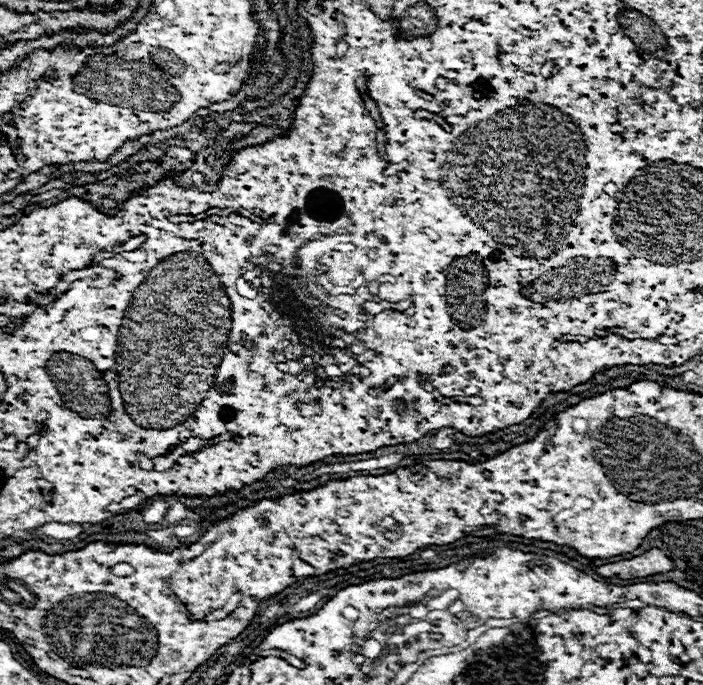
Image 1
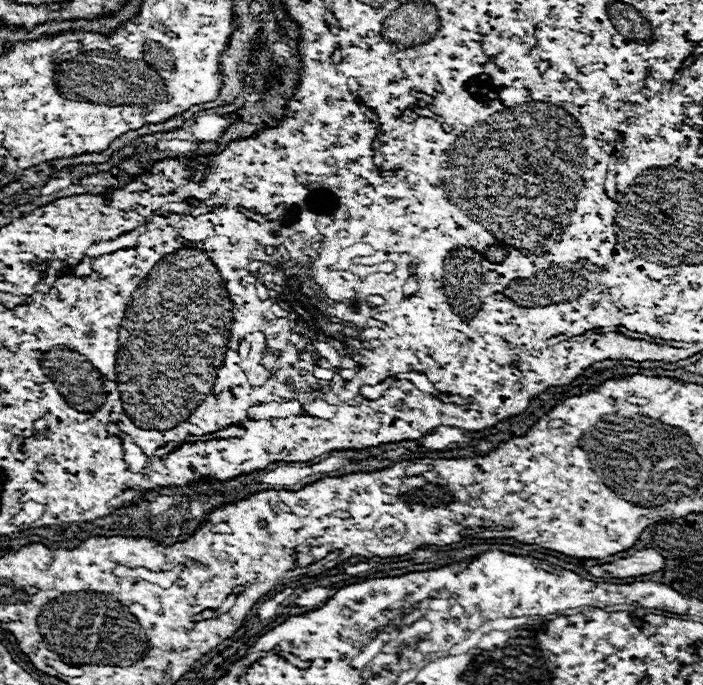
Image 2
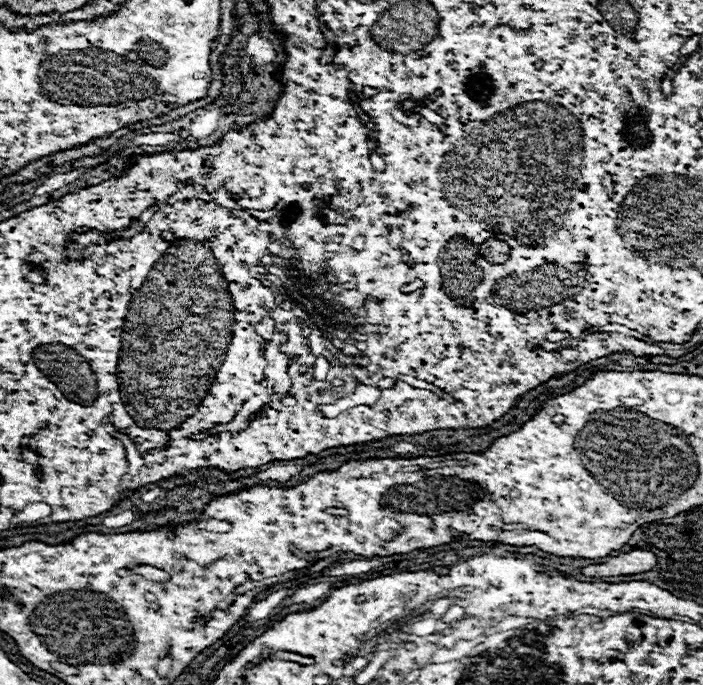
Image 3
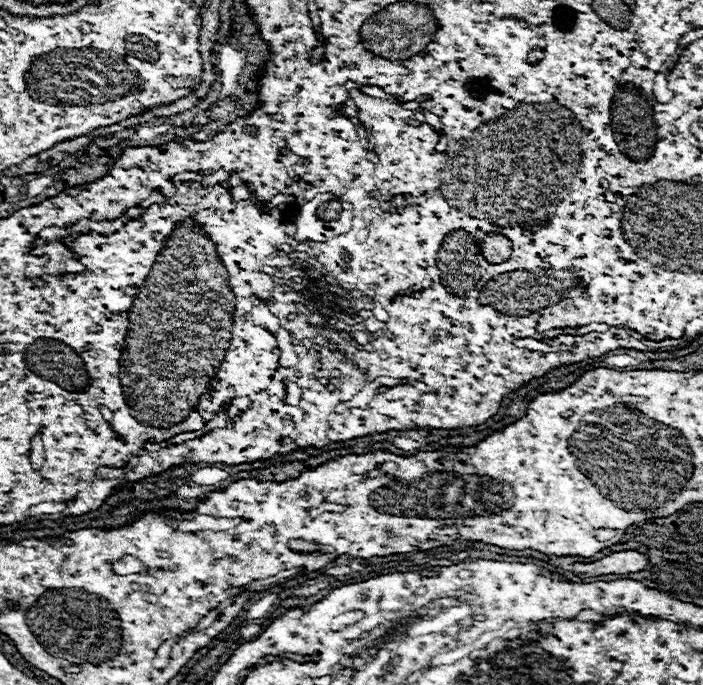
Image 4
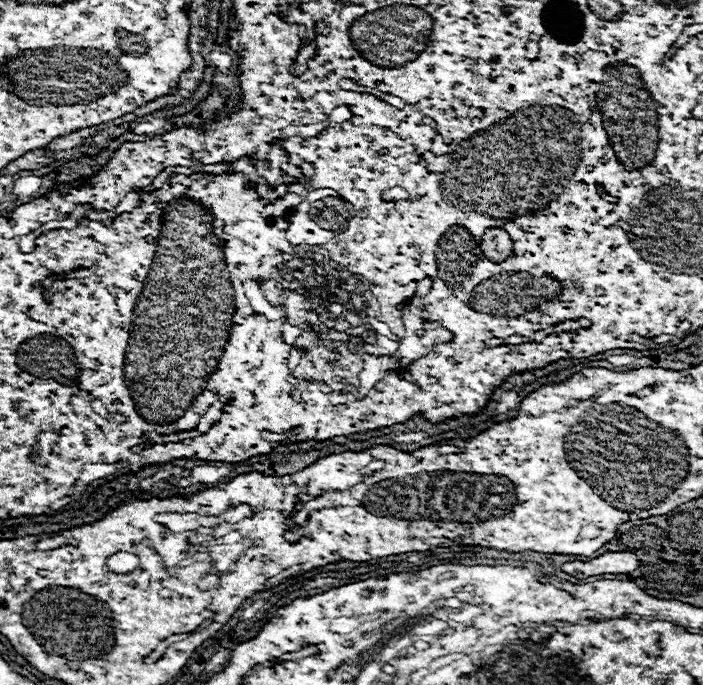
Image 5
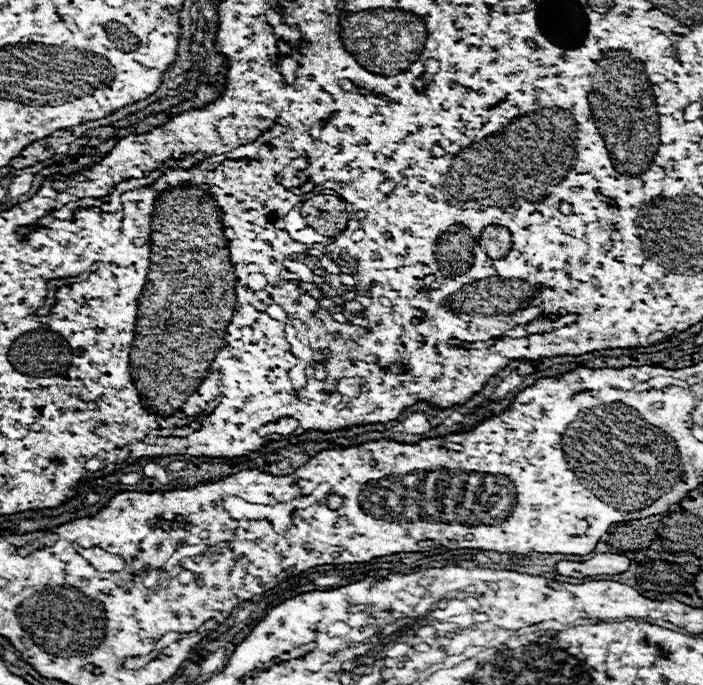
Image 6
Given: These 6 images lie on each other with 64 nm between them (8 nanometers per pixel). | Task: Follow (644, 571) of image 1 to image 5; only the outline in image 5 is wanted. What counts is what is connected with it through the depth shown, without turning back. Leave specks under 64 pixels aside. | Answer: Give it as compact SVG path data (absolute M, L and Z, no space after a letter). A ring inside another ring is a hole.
M606 552L588 562L566 562L562 564L562 572L574 578L588 578L598 574L628 574L636 570L640 560L632 552Z

